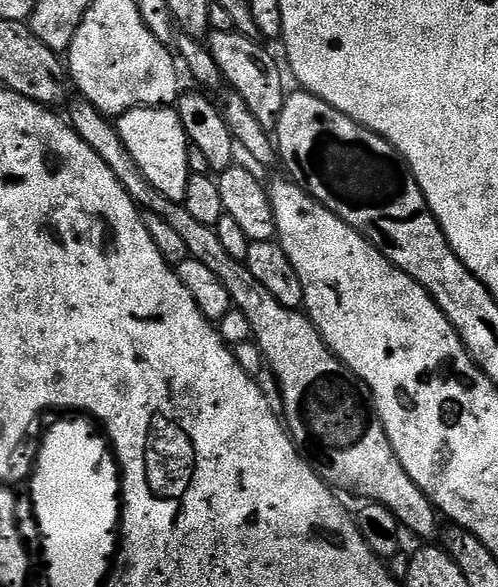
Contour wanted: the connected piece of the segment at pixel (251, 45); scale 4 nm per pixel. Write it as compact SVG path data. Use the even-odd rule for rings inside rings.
M234 30L213 31L208 38L208 49L210 55L216 60L220 68L225 85L233 93L248 104L248 112L260 120L260 124L267 132L273 131L280 120L280 108L284 108L287 87L282 87L282 74L274 63L274 58L261 46L261 41L253 38L245 38Z

